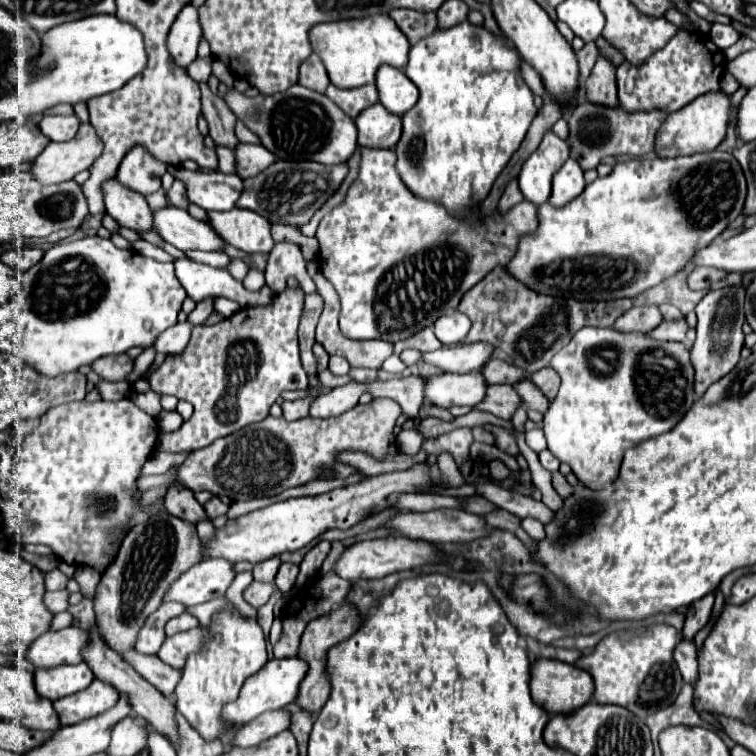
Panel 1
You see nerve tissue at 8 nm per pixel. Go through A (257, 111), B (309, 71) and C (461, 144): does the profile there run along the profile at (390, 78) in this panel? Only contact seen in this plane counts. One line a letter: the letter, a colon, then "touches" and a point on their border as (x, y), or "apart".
A: apart
B: apart
C: touches (416, 87)

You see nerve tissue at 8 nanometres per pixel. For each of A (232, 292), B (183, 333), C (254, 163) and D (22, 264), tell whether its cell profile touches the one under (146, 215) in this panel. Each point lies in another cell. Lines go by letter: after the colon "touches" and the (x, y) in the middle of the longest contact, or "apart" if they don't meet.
A: apart
B: apart
C: apart
D: apart

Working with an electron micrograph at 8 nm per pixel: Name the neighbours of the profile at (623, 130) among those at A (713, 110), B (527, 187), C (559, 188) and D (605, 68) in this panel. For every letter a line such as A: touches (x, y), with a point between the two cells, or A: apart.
A: touches (657, 132)
B: touches (569, 148)
C: touches (578, 163)
D: touches (600, 104)

